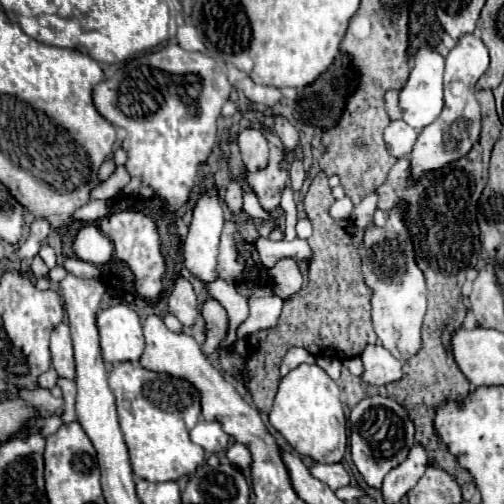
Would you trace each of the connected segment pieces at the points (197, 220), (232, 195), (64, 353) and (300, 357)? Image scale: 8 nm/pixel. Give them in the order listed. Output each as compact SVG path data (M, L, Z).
M215 191L205 193L193 211L193 221L185 241L185 267L201 281L213 281L217 245L223 229L223 209Z
M233 179L227 187L227 193L225 193L225 203L229 205L229 209L233 213L239 213L241 207L243 207L243 189L241 189L241 183L237 179Z
M61 323L51 333L51 361L61 377L75 379L75 359L73 359L73 345L67 323Z
M295 347L295 349L287 351L287 355L285 355L283 363L281 363L281 379L283 379L283 377L289 373L289 371L293 371L297 365L301 365L303 361L313 363L313 361L315 361L315 357L313 357L309 351L301 349L301 347Z

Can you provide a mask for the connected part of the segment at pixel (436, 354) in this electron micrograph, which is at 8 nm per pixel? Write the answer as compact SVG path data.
M477 91L477 99L481 101L481 113L483 113L483 127L479 141L471 147L471 151L441 167L435 171L429 171L421 175L419 179L411 177L411 159L399 159L393 169L387 175L387 181L377 187L379 193L379 209L389 213L395 205L405 203L405 225L409 229L413 251L415 251L415 263L423 271L427 289L429 289L429 307L423 321L423 347L421 351L411 357L403 365L403 379L399 383L385 385L387 397L401 403L409 417L415 423L415 441L421 443L429 453L429 463L451 471L455 479L463 485L471 481L471 473L467 469L461 469L457 459L451 455L443 439L437 435L433 421L437 409L445 401L455 401L457 405L463 405L465 397L469 395L469 381L457 367L453 355L451 355L451 335L455 329L463 325L465 319L465 305L461 303L461 289L465 283L467 269L477 263L477 257L481 253L479 243L479 227L477 227L477 201L481 191L487 185L487 167L491 149L499 137L501 121L495 111L495 99L491 91Z

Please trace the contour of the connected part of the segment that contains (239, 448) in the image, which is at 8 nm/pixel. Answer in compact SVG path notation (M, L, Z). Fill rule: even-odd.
M233 443L233 445L227 449L227 459L229 459L235 467L239 467L239 469L249 469L249 465L251 465L251 461L253 461L249 447L243 445L243 443Z

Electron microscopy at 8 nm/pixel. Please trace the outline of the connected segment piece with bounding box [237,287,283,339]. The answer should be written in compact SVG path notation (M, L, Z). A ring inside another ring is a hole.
M269 287L257 289L249 297L249 317L245 323L239 325L237 337L249 339L259 329L273 327L281 315L281 307L283 307L283 299L279 299Z

